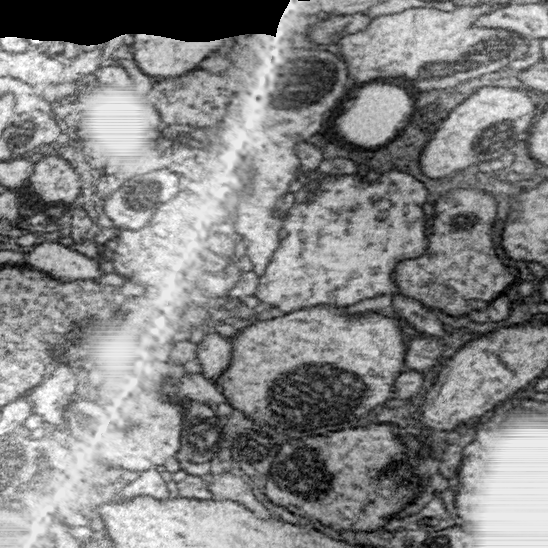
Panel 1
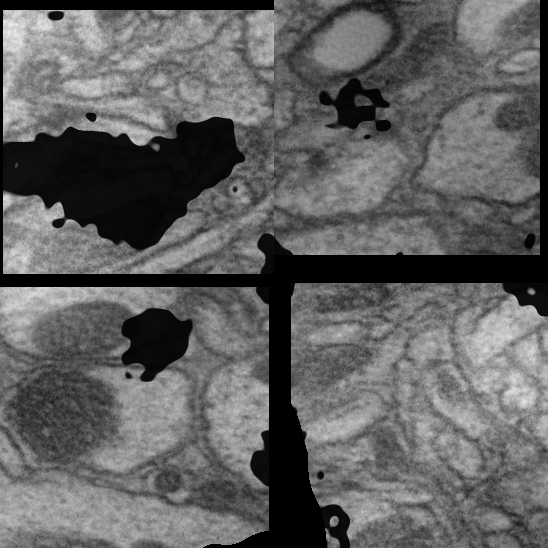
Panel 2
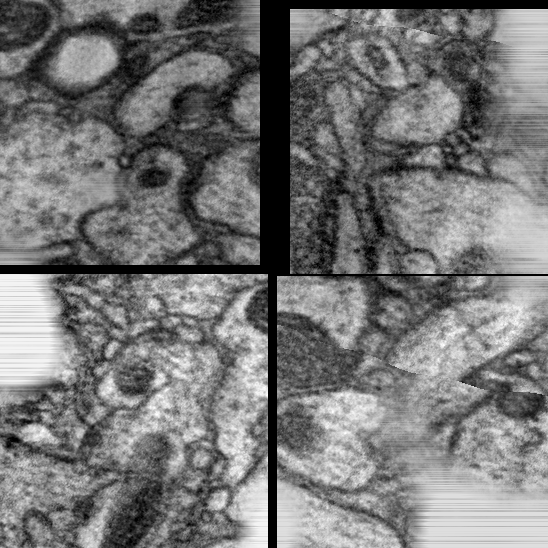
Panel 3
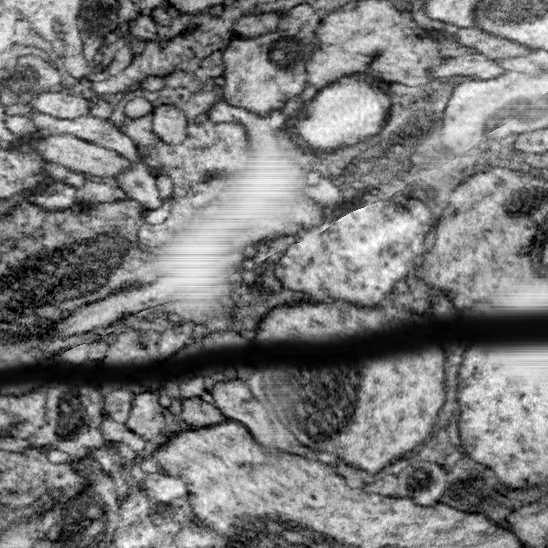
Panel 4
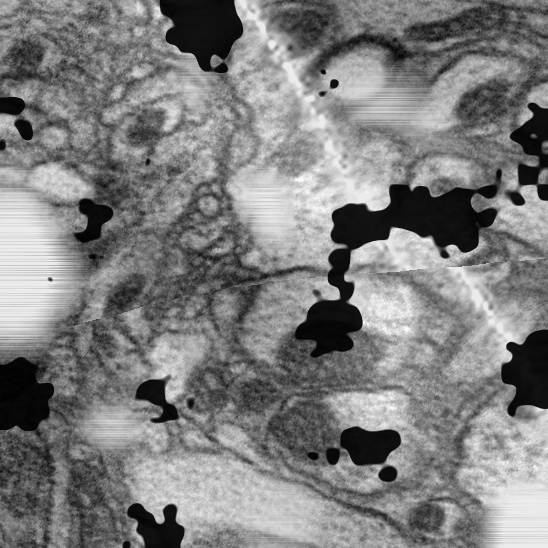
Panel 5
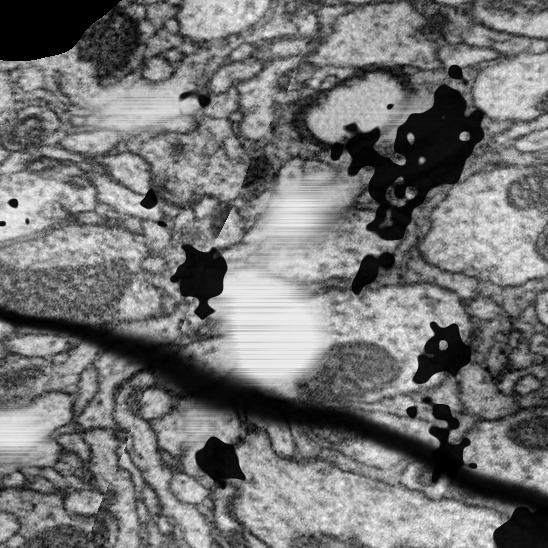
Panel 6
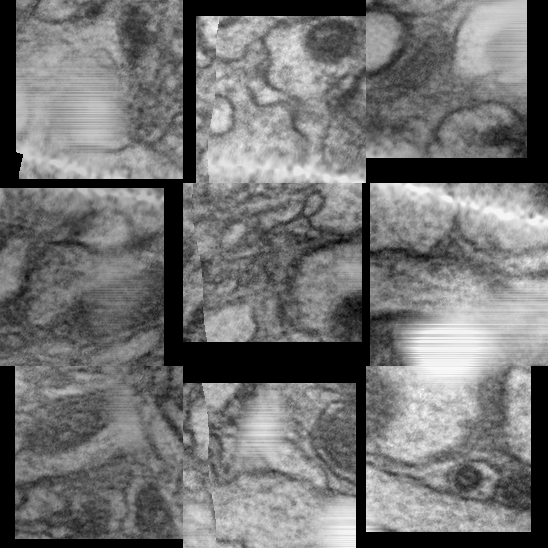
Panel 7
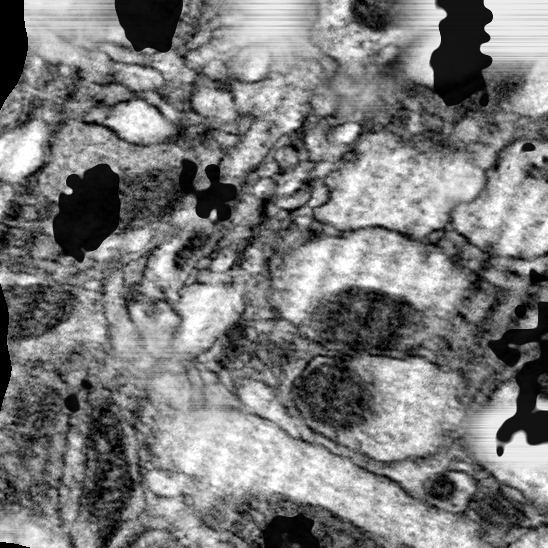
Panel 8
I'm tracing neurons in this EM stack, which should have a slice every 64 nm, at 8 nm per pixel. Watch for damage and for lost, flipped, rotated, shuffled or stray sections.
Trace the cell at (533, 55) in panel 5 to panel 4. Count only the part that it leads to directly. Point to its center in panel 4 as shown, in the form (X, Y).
(485, 69)

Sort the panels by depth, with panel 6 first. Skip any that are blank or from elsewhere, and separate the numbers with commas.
6, 2, 4, 7, 8, 5, 1, 3

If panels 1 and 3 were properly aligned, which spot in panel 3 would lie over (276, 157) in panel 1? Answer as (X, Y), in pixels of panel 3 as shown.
(262, 379)

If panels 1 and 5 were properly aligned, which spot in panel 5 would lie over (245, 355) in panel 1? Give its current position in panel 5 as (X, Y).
(258, 306)

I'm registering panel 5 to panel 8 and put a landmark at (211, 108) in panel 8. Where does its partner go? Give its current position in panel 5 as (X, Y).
(129, 163)

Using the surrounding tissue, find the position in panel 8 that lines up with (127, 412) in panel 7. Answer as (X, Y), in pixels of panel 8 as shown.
(93, 310)

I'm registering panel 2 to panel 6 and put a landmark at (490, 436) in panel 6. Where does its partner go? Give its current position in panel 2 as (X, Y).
(241, 376)

